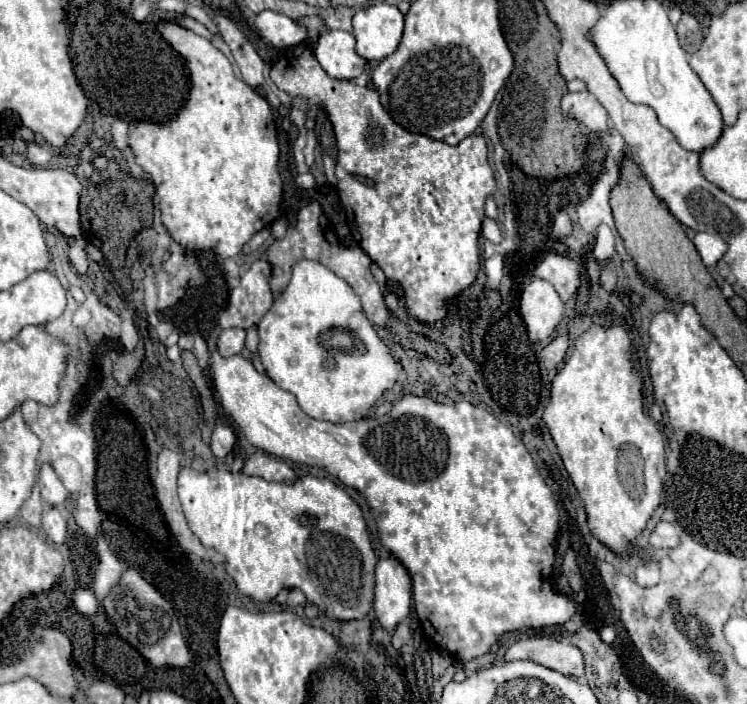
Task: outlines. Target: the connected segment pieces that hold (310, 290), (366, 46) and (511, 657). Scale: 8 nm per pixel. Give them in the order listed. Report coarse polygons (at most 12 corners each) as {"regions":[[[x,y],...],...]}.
{"regions":[[[295,263],[257,329],[309,417],[359,421],[397,363],[359,297]],[[377,1],[353,17],[357,53],[381,61],[401,41],[403,15]],[[551,637],[513,643],[505,661],[535,661],[583,677],[581,651]]]}

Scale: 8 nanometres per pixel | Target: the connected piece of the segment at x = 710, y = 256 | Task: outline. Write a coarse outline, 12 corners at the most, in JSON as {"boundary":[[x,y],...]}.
{"boundary":[[695,233],[693,245],[705,265],[715,265],[727,251],[711,233]]}

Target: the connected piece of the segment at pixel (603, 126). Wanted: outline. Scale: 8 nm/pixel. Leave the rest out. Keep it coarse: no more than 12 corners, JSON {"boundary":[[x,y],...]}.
{"boundary":[[589,91],[561,99],[585,134],[609,131],[609,115]]}

